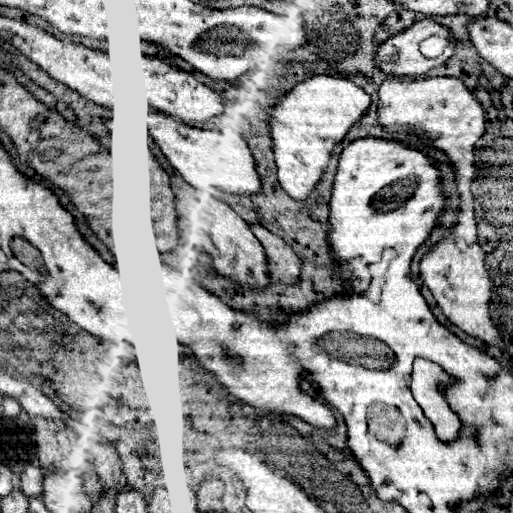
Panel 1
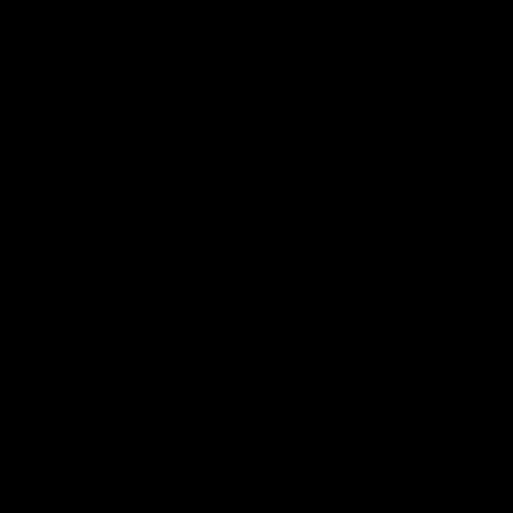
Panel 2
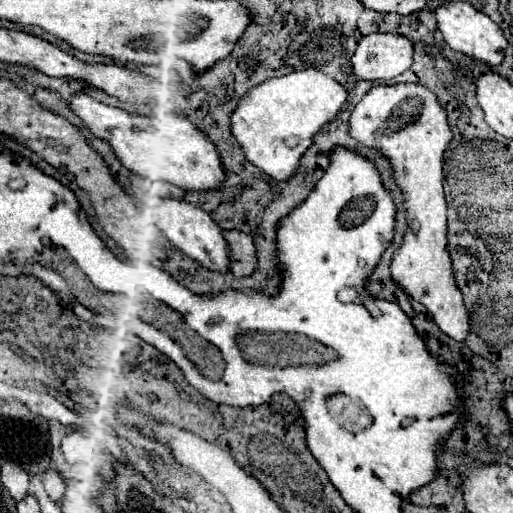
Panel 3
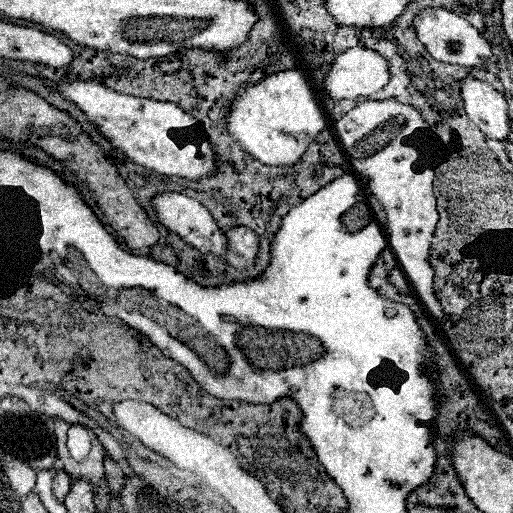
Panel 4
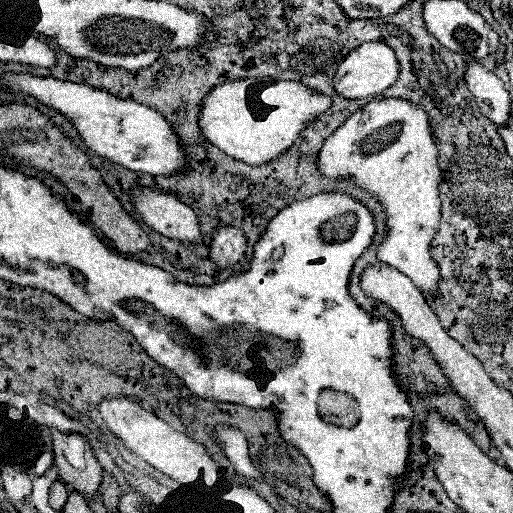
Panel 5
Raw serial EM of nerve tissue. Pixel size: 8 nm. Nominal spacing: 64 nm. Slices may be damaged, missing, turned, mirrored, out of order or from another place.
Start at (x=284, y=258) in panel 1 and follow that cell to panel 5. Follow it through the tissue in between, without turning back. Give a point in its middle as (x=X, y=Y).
(x=229, y=244)

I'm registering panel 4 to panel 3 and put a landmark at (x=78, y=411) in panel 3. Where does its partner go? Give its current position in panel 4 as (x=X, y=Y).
(x=82, y=403)

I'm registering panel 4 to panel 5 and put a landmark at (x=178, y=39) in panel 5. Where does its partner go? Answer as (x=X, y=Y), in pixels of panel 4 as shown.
(x=195, y=30)

